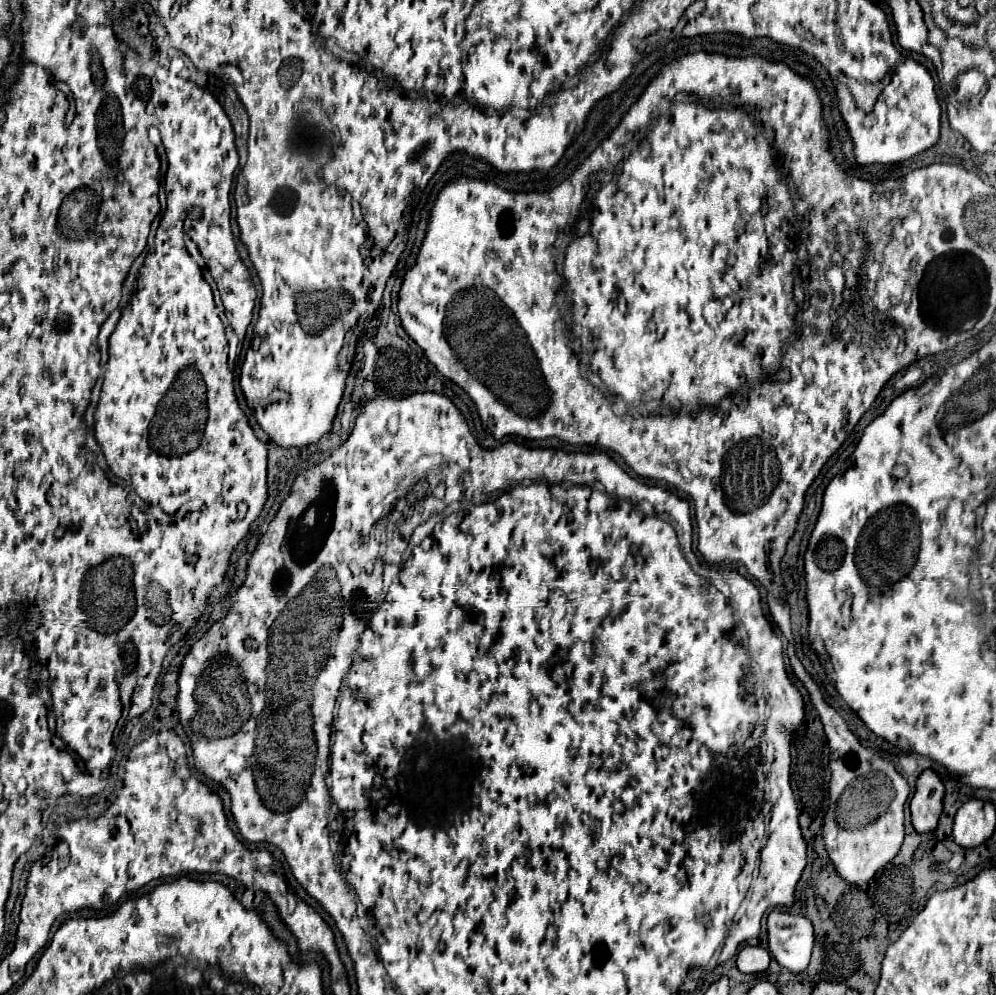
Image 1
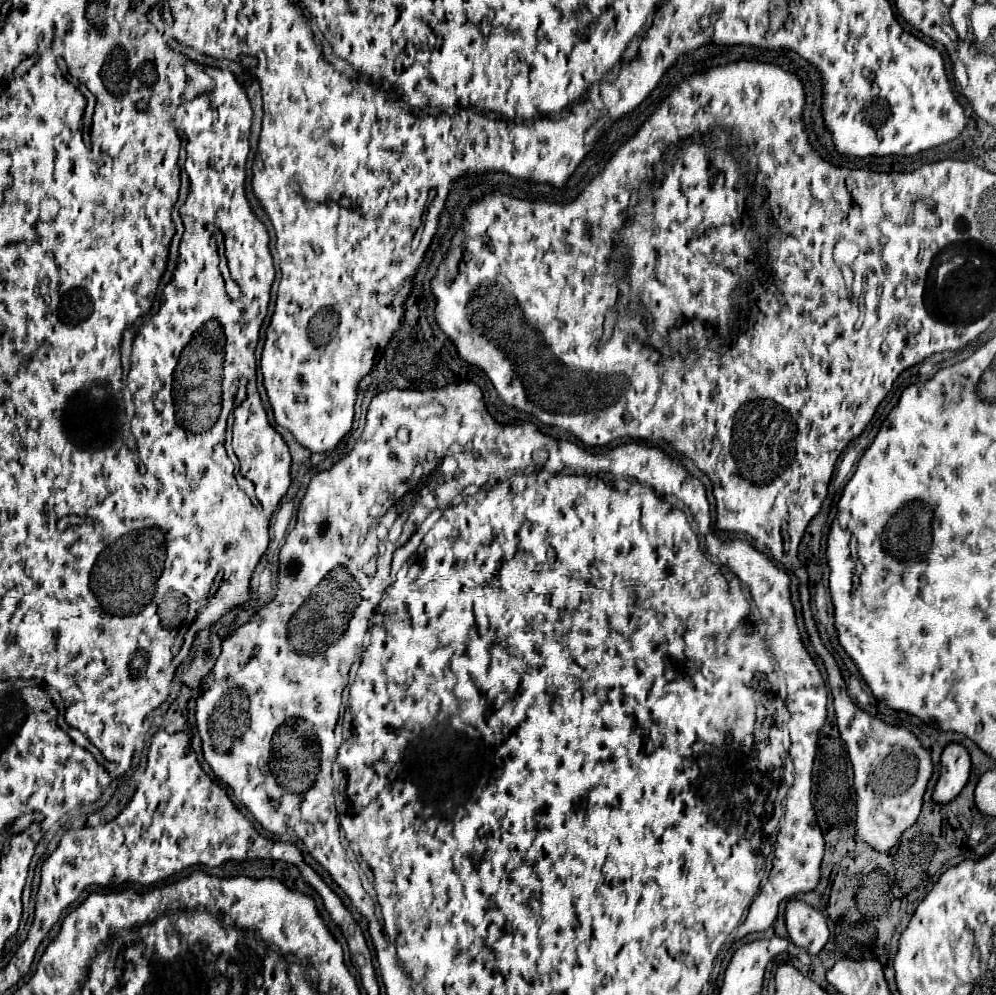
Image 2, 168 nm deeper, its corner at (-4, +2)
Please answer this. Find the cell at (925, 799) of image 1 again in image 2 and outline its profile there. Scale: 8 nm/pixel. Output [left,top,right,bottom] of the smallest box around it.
[933,744,969,804]

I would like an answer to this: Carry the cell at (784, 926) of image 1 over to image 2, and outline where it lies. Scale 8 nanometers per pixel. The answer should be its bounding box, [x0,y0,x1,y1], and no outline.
[785,900,829,956]

